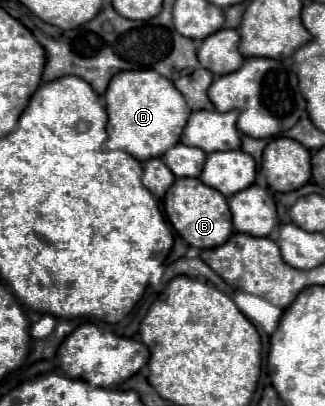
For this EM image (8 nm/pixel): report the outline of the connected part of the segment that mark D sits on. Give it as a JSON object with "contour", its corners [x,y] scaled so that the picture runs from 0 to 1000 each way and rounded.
{"contour":[[[437,170],[369,175],[345,190],[326,224],[326,283],[326,362],[388,372],[425,397],[455,397],[468,387],[498,387],[554,347],[560,318],[585,288],[585,268],[560,229],[511,190],[498,190],[474,170]]]}

